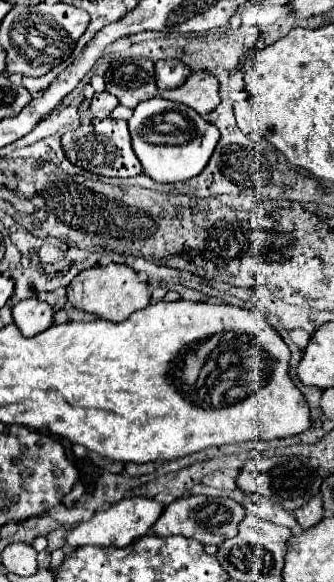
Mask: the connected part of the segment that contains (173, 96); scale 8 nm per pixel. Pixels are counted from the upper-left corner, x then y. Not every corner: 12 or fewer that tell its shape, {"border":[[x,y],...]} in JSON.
{"border":[[194,72],[182,86],[160,96],[186,104],[200,116],[220,104],[218,82]]}

